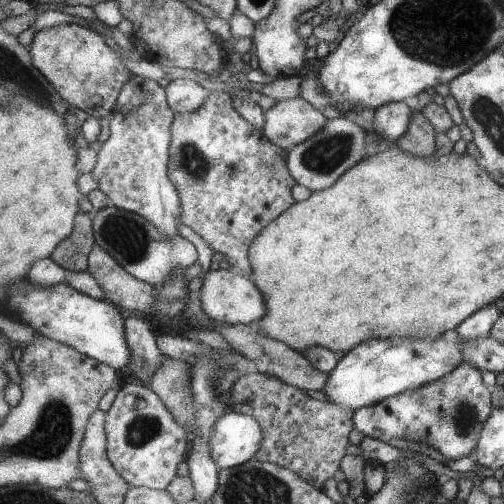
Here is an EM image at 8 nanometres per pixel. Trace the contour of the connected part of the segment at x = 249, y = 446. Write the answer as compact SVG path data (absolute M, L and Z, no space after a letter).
M228 410L213 426L209 448L220 470L233 468L257 456L263 444L263 428L256 418Z

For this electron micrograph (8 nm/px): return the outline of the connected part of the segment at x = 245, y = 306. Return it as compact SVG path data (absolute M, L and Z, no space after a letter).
M225 269L208 270L202 280L199 296L205 314L219 322L219 324L246 324L255 323L267 314L267 303L263 292L250 278L232 274Z

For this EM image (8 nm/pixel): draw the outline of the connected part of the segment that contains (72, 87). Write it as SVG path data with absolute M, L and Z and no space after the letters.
M67 23L37 31L30 45L33 64L55 85L69 107L85 110L91 117L98 119L111 117L132 73L99 32Z

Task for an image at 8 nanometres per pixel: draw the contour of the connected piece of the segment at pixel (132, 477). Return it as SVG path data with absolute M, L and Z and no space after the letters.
M146 384L121 385L106 413L106 431L109 460L132 487L166 489L181 462L188 460L192 432L177 422L162 397Z

